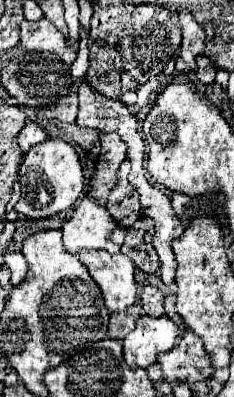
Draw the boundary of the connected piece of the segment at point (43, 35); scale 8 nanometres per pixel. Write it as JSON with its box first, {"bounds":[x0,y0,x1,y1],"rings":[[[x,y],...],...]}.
{"bounds":[21,21,75,63],"rings":[[[23,21],[21,23],[21,47],[27,53],[39,53],[39,51],[53,51],[59,53],[63,61],[73,63],[75,51],[65,43],[63,33],[51,23],[51,21]]]}

